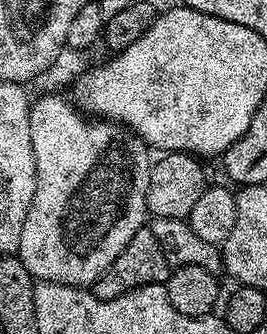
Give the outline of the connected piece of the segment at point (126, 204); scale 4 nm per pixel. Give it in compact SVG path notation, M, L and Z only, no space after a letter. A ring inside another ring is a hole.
M50 93L47 97L40 98L38 102L35 100L30 107L30 134L32 135L32 151L36 159L36 191L32 195L28 215L24 219L24 227L20 231L20 243L16 256L22 260L24 267L28 267L30 276L38 281L51 281L61 285L77 285L79 287L93 286L94 280L109 267L112 259L116 259L116 255L120 255L120 251L124 251L128 239L132 239L132 235L136 235L136 231L143 228L148 221L146 192L148 191L148 179L152 164L151 150L146 142L141 141L125 125L105 119L95 120L93 122L95 125L90 125L90 121L91 118L81 112L69 96L61 97L58 93Z

